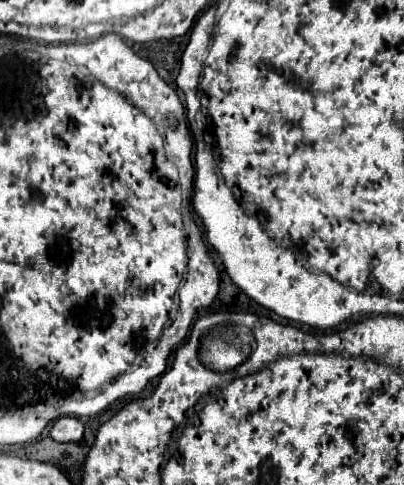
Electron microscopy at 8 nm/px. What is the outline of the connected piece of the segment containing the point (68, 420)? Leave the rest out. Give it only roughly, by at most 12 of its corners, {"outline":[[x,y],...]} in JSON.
{"outline":[[74,416],[58,418],[50,430],[56,442],[76,442],[84,426]]}

